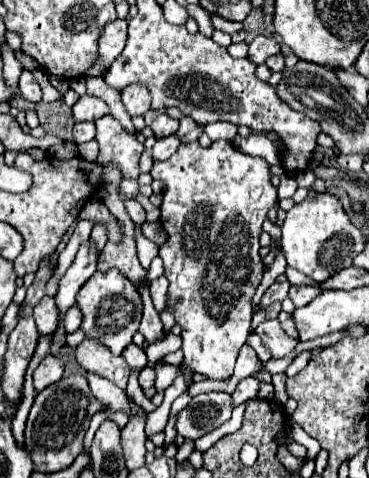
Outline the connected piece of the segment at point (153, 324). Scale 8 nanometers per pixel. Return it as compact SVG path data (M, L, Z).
M140 286L138 292L140 292L142 302L144 302L144 316L142 316L142 322L140 322L140 332L144 334L148 344L160 342L160 340L164 340L166 332L164 332L164 326L160 322L160 314L152 306L152 300L150 300L150 294L148 294L148 286Z

